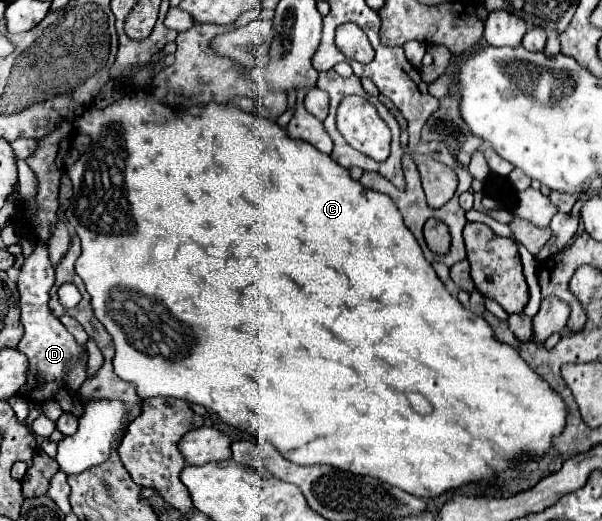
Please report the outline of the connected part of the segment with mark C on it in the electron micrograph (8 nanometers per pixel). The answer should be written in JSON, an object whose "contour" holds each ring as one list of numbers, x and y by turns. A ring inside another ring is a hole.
{"contour":[[139,88,131,94,127,94,125,98,109,104,107,108,103,110,95,110,95,108,87,108,77,120,75,120,75,130,77,132,83,132,83,134,89,134,91,136,91,146,87,152,83,152,79,156,79,160,75,160,71,166,65,168,65,174,69,176,71,184,73,184,73,196,71,196,71,204,65,212,65,218,69,222,69,226,73,228,73,232,81,238,81,256,75,264,75,272,83,278,85,282,85,288,87,292,91,294,91,306,93,306,93,312,97,316,97,320,105,326,105,330,111,334,113,338,113,344,115,344,115,358,113,358,113,368,115,368,115,374,121,378,121,380,127,380,127,382,133,382,137,384,137,396,139,396,139,406,145,404,145,400,149,398,157,398,157,396,173,396,173,398,181,398,181,400,189,400,193,404,201,404,205,406,209,412,215,412,225,424,233,426,233,428,239,428,239,430,245,430,253,436,259,436,261,434,261,428,265,428,265,438,293,464,329,464,329,466,335,466,335,468,341,468,341,470,349,470,353,474,361,474,361,476,371,476,371,478,377,478,381,482,387,482,387,484,393,484,409,494,415,494,415,496,421,496,421,498,435,498,451,488,457,488,457,486,463,486,467,482,473,482,473,480,481,480,481,478,489,478,493,474,497,474,501,468,507,468,509,466,509,460,517,458,519,454,531,454,531,456,539,456,543,450,549,448,551,444,551,438,557,436,557,432,561,432,561,428,565,426,565,416,567,416,567,408,565,408,565,402,561,400,561,396,557,396,557,392,553,392,545,380,541,380,523,360,521,356,517,356,517,352,501,342,497,342,493,338,493,330,489,328,489,324,481,318,481,322,477,322,477,316,467,312,457,298,453,298,443,282,437,278,433,266,423,258,423,252,415,240,415,236,409,232,409,228,405,228,403,220,401,220,401,214,397,212,397,206,393,204,393,200,381,192,375,192,375,190,369,190,369,188,363,188,359,182,355,182,349,174,347,168,341,168,337,162,331,160,331,156,319,152,317,148,313,148,309,142,303,142,303,140,293,140,287,136,287,132,263,118,263,116,257,116,257,114,249,114,249,112,243,112,239,110,237,106,233,104,205,104,205,106,191,106,191,108,185,108,185,110,173,110,171,106,167,104,161,104,161,102,155,102,153,94,147,90,147,88],[403,392,421,392,433,406,433,412,431,416,419,416,417,412,411,410,407,398,403,396]]}

